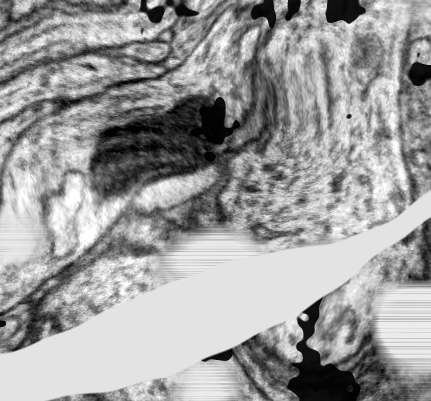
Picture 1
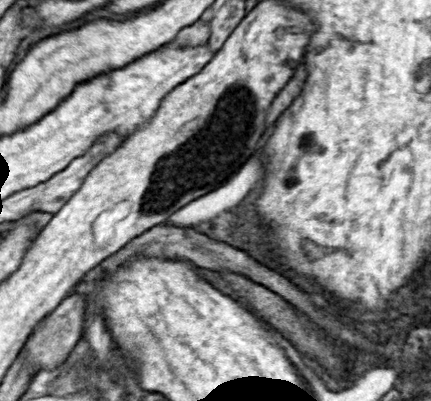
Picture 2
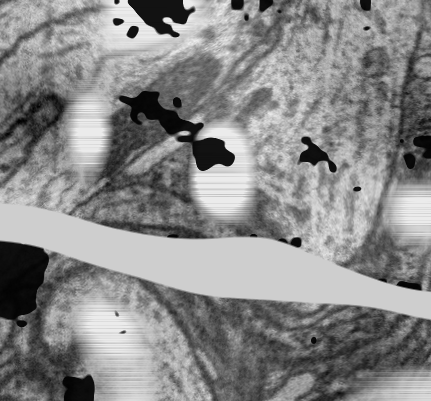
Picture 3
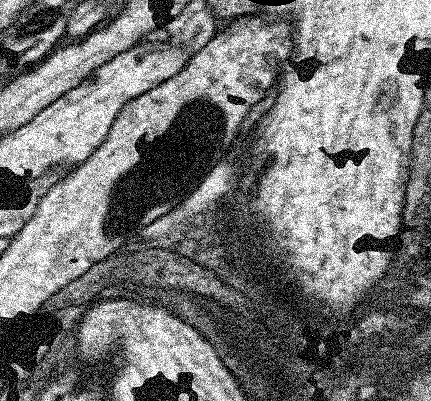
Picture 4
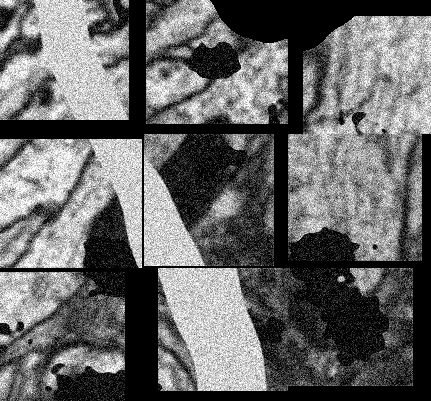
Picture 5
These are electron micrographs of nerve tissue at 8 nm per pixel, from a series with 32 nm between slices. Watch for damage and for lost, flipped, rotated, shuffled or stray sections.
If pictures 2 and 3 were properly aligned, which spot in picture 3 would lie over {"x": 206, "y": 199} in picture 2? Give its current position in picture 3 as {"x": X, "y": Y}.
{"x": 149, "y": 153}

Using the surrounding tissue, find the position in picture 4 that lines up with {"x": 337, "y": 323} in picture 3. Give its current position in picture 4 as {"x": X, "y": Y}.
{"x": 366, "y": 336}

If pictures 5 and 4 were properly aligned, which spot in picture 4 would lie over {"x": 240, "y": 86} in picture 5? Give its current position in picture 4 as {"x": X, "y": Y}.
{"x": 222, "y": 65}

